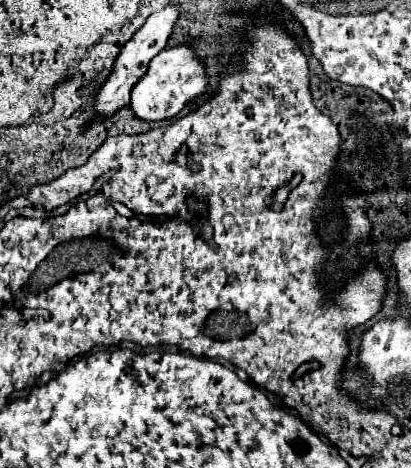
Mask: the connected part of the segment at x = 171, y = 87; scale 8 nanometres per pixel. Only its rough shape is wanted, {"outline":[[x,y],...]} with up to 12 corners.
{"outline":[[187,46],[159,52],[133,86],[129,110],[159,122],[207,86]]}

